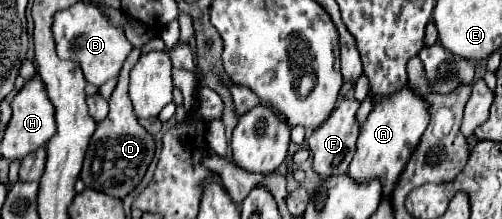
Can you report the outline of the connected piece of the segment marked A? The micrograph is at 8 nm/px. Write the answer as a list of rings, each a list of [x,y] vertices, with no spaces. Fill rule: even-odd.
[[[406,86],[404,90],[400,90],[398,94],[394,94],[390,98],[376,100],[368,120],[360,128],[356,154],[350,162],[348,176],[358,184],[368,184],[372,180],[380,180],[382,196],[386,200],[390,200],[390,194],[402,174],[402,168],[406,166],[406,162],[410,158],[410,152],[414,152],[414,148],[418,146],[418,142],[430,122],[430,114],[426,108],[428,108],[428,102],[422,100],[418,94],[414,94],[410,90],[410,86]]]

